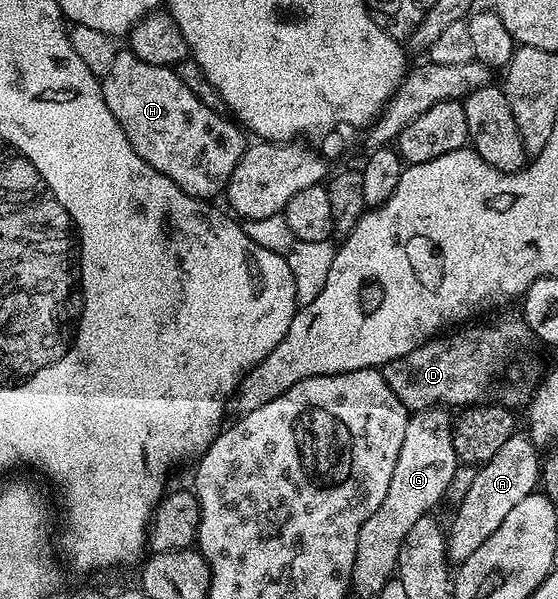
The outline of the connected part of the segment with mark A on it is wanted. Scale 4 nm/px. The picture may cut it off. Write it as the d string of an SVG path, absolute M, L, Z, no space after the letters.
M515 434L511 438L507 438L507 442L503 442L503 446L500 448L499 454L495 454L495 458L491 458L474 471L471 486L460 497L461 505L458 506L453 521L447 524L445 555L454 565L460 566L464 560L471 558L471 554L475 554L475 550L479 550L479 546L483 546L483 542L487 542L487 538L491 538L491 534L495 534L495 530L499 530L503 518L507 518L509 511L519 502L523 502L523 498L538 491L541 460L539 455L537 456L537 452L539 452L538 445L534 444L528 435Z

